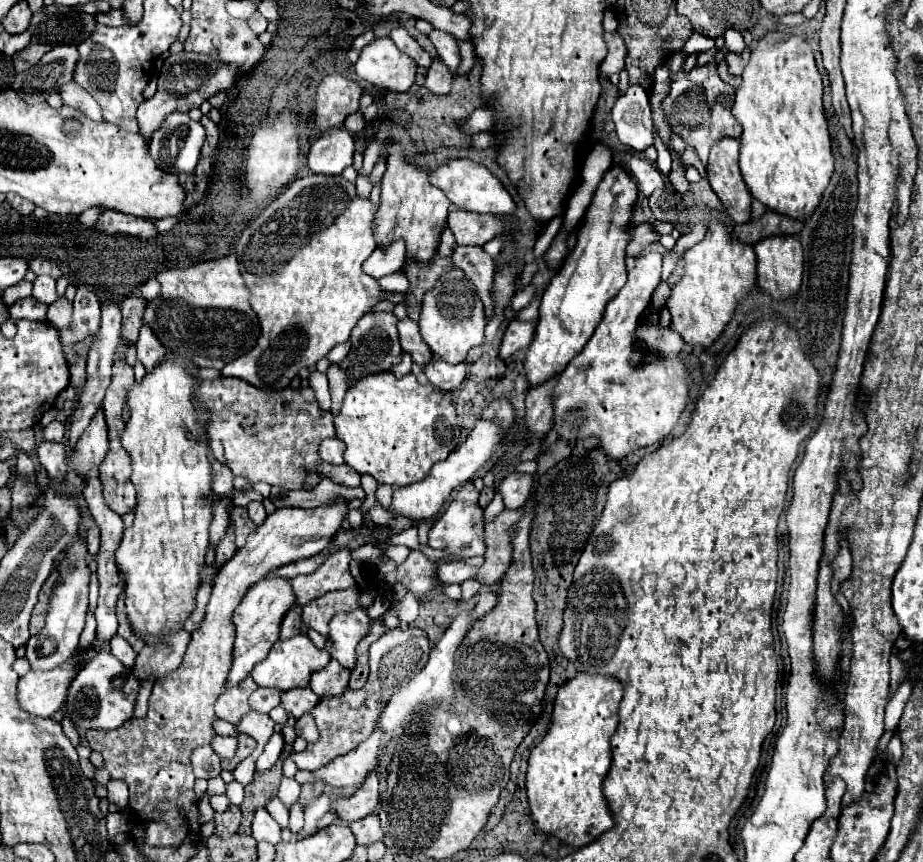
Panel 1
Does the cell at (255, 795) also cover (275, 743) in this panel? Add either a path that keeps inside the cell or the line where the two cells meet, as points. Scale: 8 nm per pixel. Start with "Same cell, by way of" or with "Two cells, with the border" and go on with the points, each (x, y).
Two cells, with the border (257, 771), (265, 772), (269, 770), (281, 757)

